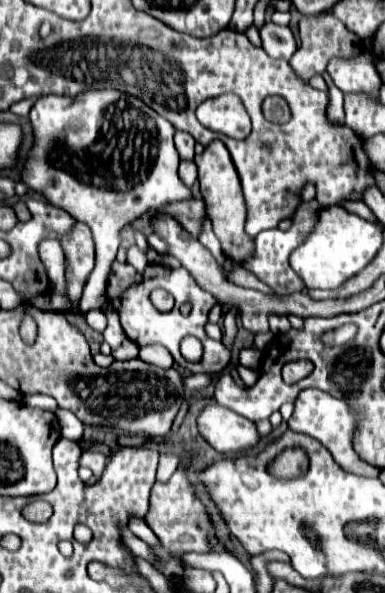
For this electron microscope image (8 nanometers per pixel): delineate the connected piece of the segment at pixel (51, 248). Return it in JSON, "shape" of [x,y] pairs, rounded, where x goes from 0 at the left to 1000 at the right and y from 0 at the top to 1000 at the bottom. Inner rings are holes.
{"shape":[[[106,405],[101,411],[101,432],[117,445],[122,465],[143,489],[169,496],[169,432],[158,422],[158,411],[148,405]]]}

